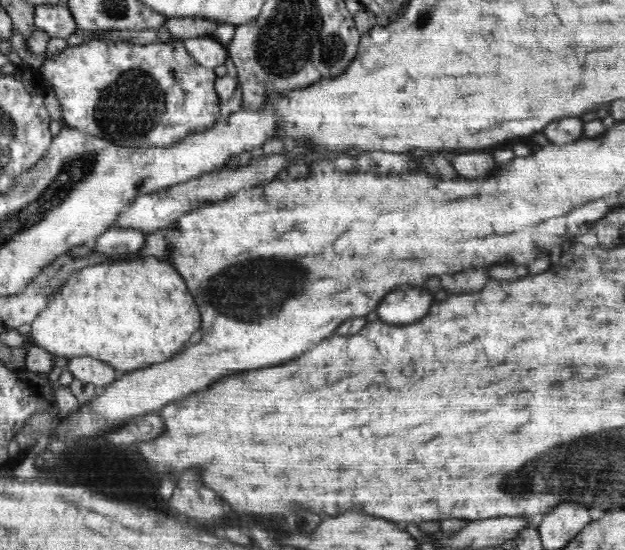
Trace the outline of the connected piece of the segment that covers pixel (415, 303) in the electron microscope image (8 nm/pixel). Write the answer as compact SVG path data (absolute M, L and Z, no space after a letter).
M399 285L386 293L375 309L379 320L391 325L413 324L421 320L430 308L433 298L429 292L413 286Z

